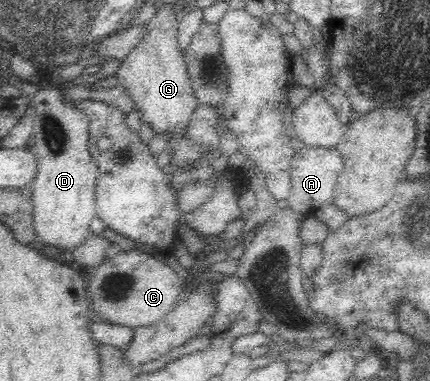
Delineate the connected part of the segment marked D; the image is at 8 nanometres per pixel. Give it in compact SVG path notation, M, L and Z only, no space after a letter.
M44 88L32 98L35 121L30 152L35 157L37 172L32 187L34 241L69 250L78 248L90 233L92 220L97 217L95 190L99 176L89 148L88 117L62 100L63 88Z

